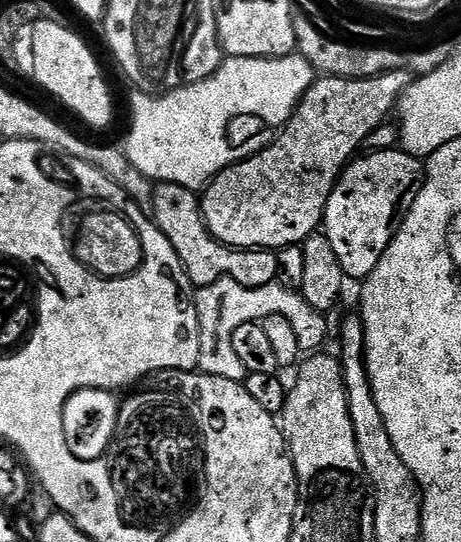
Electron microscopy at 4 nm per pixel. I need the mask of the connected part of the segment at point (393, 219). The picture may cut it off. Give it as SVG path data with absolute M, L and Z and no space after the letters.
M398 147L379 153L366 153L351 161L342 170L342 175L328 199L324 232L328 243L332 243L332 251L336 251L336 259L340 259L340 267L346 272L347 278L354 280L355 277L355 282L361 283L368 275L372 275L376 263L380 263L380 255L388 251L388 243L392 243L394 232L408 215L412 203L416 203L416 195L422 186L423 176L423 162L411 153L402 152Z

